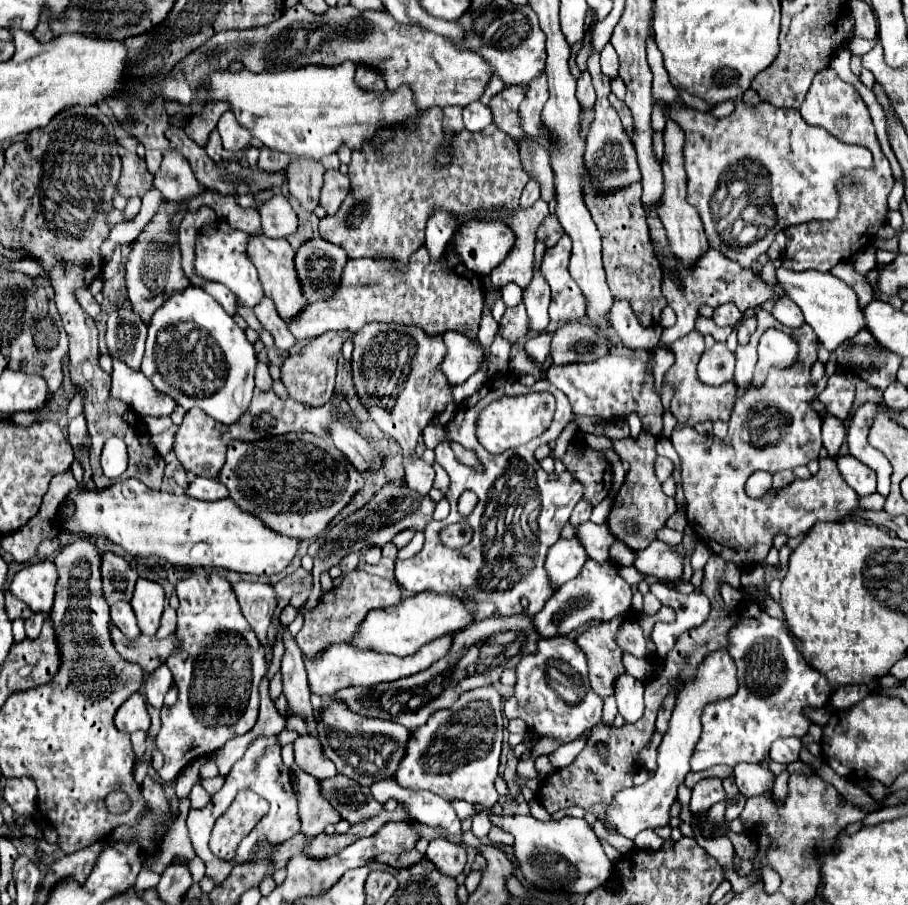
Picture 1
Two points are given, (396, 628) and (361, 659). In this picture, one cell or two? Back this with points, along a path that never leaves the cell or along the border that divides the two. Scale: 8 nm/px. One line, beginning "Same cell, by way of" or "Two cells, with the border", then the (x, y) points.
Two cells, with the border (349, 643), (356, 646), (356, 649), (371, 649), (403, 657), (414, 654), (419, 648), (426, 646), (437, 638), (442, 638), (447, 634), (454, 635)

